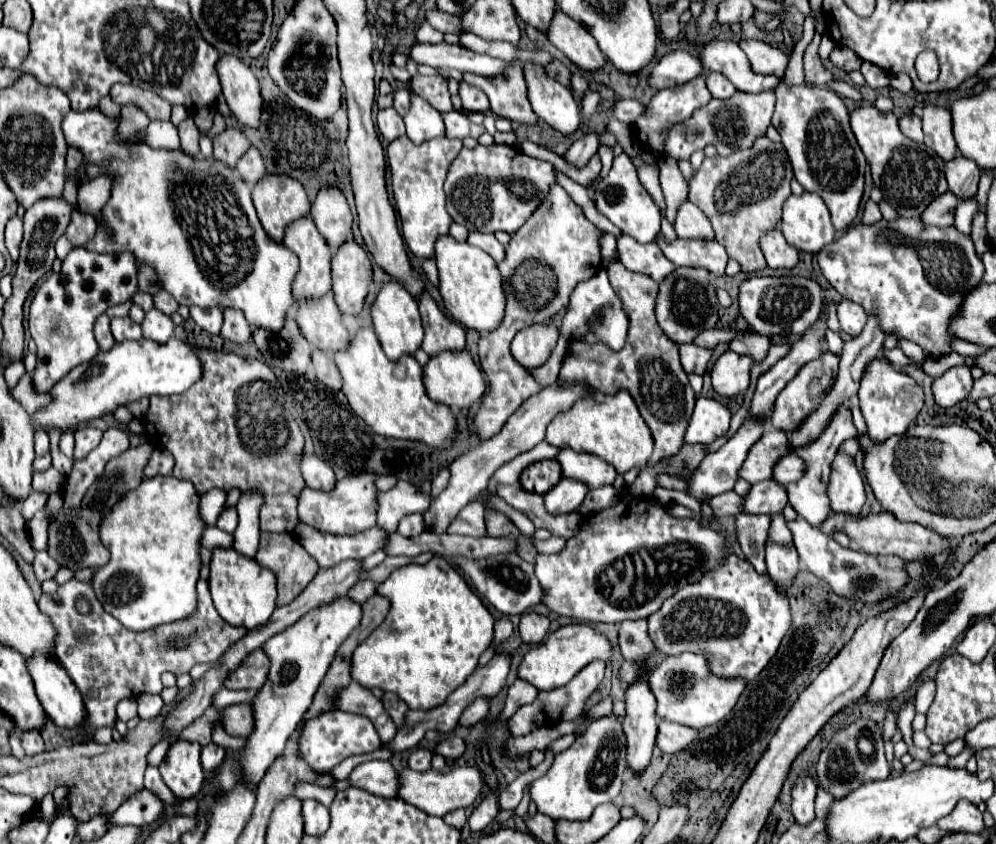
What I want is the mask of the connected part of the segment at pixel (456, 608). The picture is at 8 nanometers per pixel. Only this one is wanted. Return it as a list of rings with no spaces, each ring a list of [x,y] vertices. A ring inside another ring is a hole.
[[[433,555],[425,565],[409,563],[391,571],[375,591],[389,599],[391,609],[367,641],[353,651],[351,677],[367,689],[379,687],[397,693],[409,709],[427,711],[443,705],[491,645],[493,615],[451,563],[439,555]]]

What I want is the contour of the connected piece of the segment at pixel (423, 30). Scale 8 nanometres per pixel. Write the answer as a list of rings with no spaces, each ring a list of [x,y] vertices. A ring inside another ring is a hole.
[[[425,21],[425,23],[421,23],[419,29],[415,31],[415,39],[417,39],[419,43],[441,43],[443,33],[437,31],[437,29],[433,29],[433,27]]]

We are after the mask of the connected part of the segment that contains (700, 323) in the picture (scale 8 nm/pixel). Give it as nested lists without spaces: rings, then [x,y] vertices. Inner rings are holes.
[[[677,267],[671,275],[667,275],[667,279],[663,279],[663,285],[659,285],[655,313],[665,335],[677,345],[693,343],[699,331],[713,329],[719,321],[719,301],[715,285],[711,283],[711,273],[703,271],[703,267]]]

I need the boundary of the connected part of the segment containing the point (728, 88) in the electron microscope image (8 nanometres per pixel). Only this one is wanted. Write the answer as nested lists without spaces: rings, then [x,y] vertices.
[[[709,73],[707,75],[707,87],[709,87],[709,91],[715,99],[727,99],[737,91],[733,87],[733,83],[727,77],[719,75],[719,73]]]

